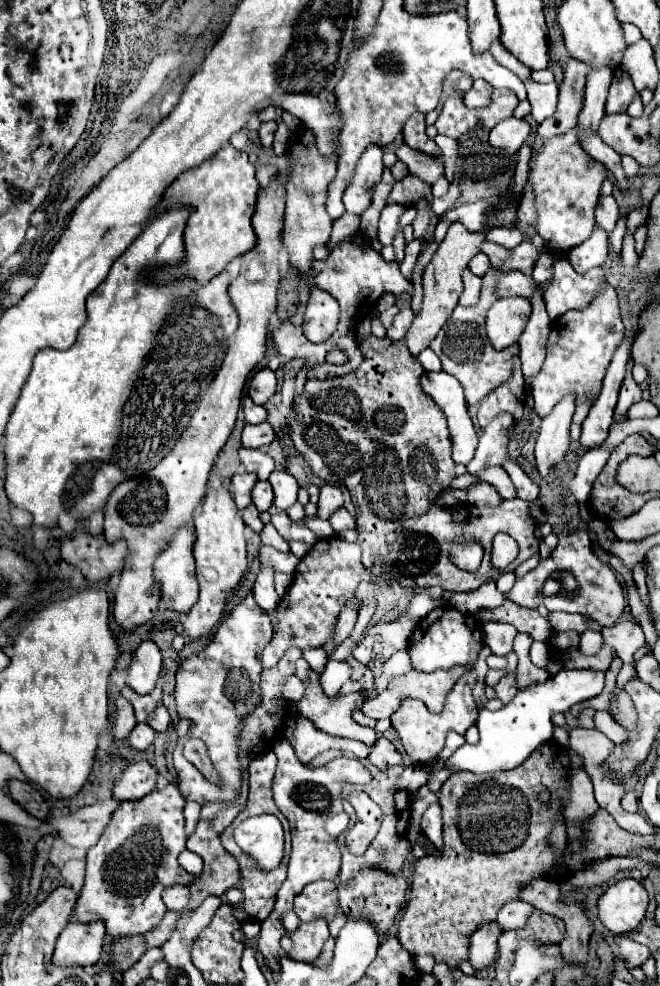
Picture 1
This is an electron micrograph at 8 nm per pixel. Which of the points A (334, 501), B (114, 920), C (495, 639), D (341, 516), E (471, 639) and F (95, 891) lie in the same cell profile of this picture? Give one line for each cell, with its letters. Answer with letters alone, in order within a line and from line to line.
A
B F
C
D
E

